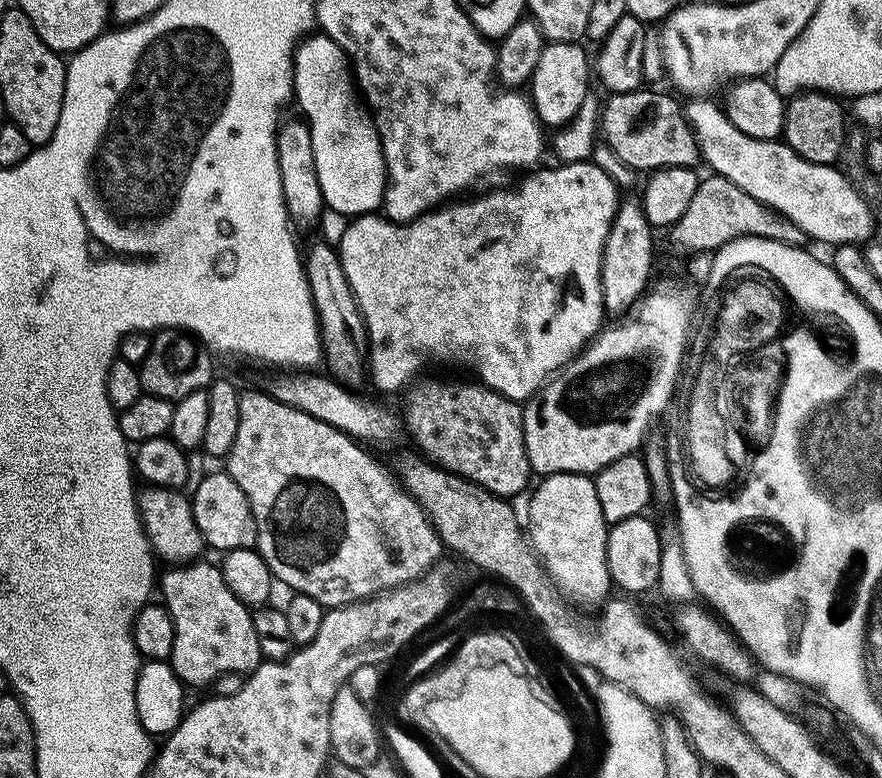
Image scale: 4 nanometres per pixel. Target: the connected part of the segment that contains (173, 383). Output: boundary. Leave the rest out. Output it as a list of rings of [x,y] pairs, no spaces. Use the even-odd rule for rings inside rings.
[[[175,330],[161,331],[152,340],[150,358],[146,358],[144,367],[140,369],[145,393],[159,399],[179,402],[190,398],[190,394],[211,389],[217,375],[212,359],[213,353],[191,335]]]

